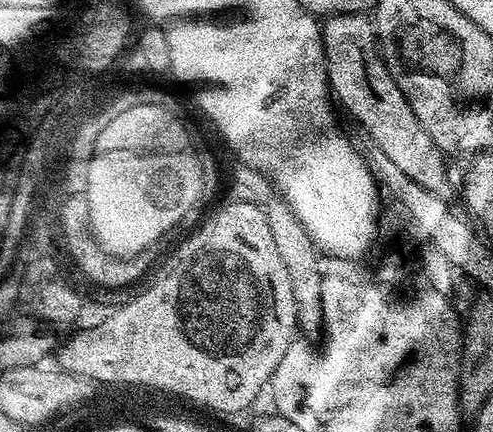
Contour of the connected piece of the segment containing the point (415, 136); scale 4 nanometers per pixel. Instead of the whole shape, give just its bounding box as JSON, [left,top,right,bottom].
[323,19,476,231]

